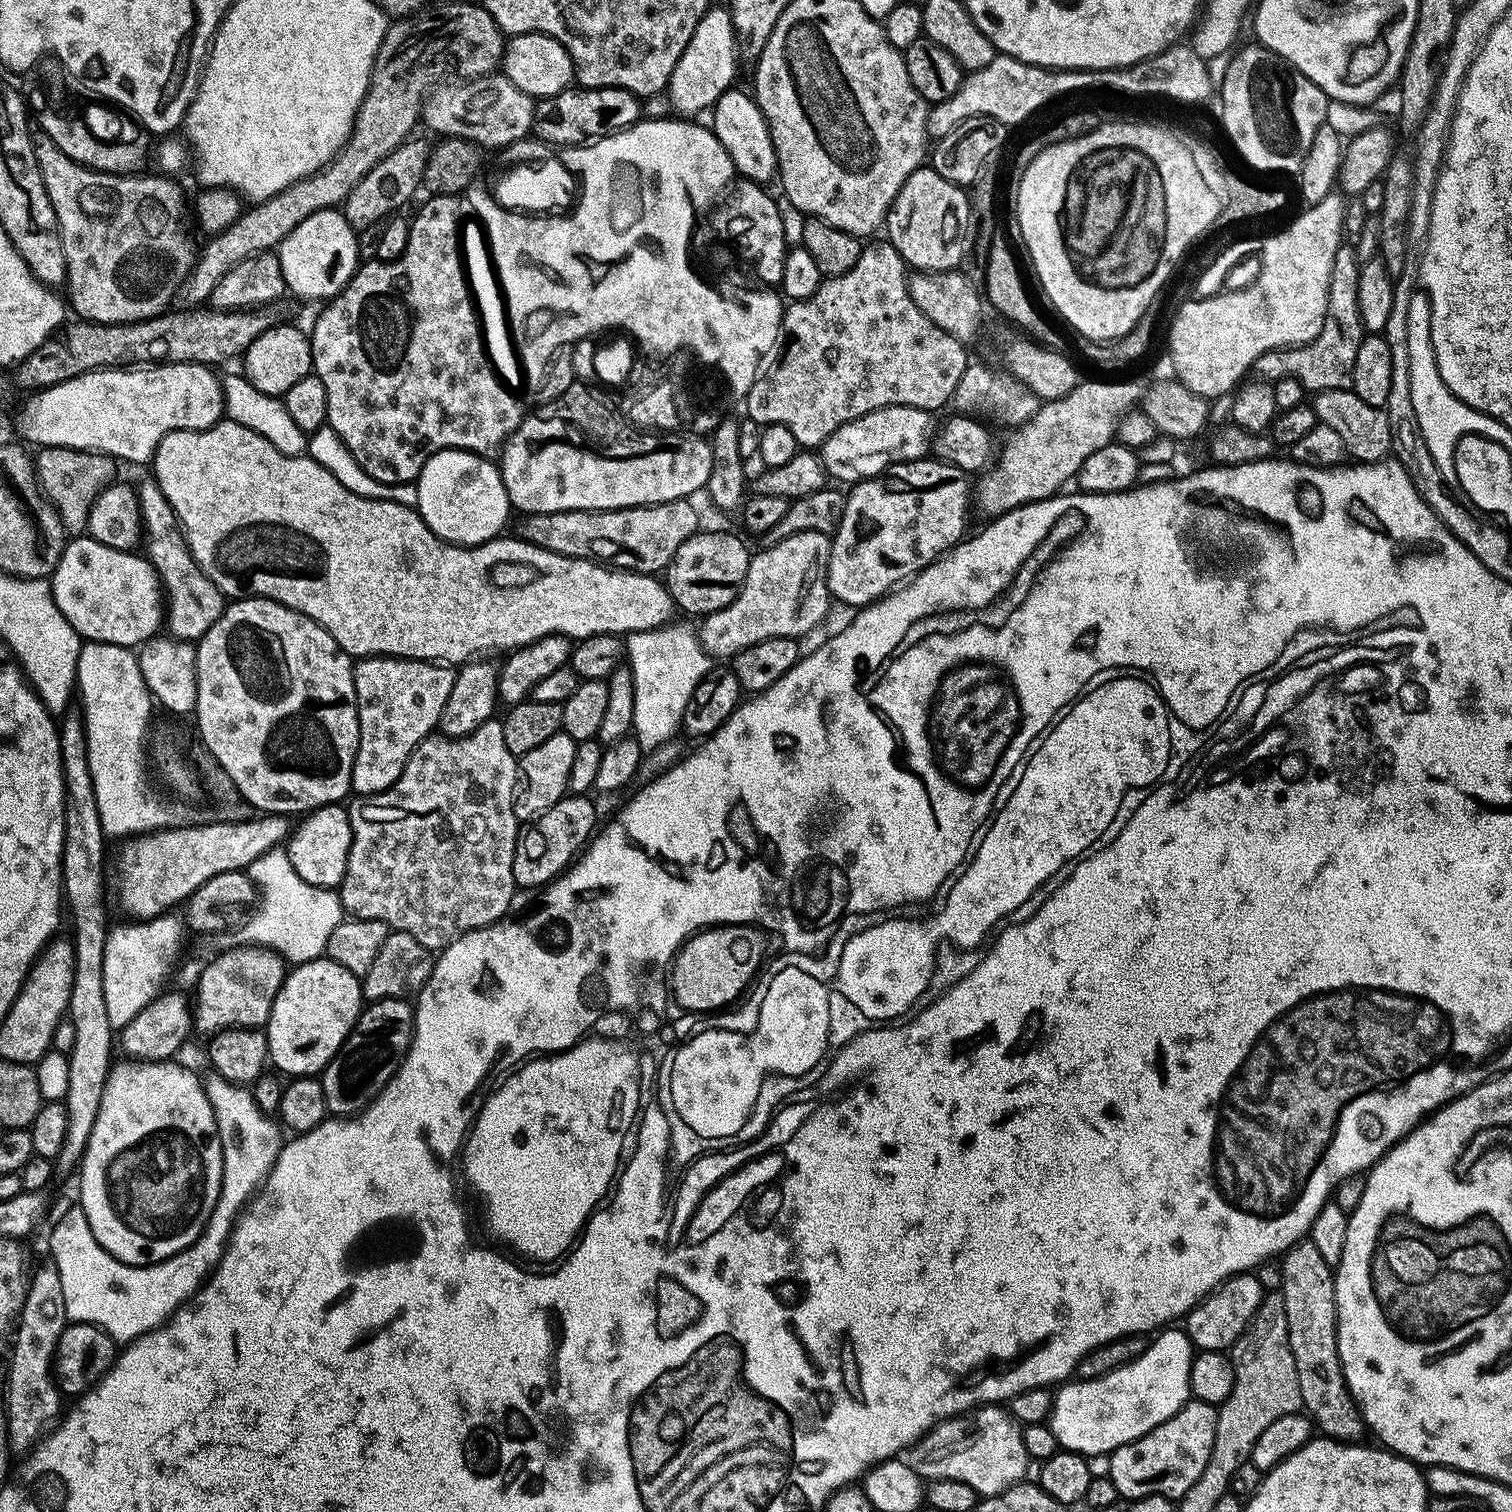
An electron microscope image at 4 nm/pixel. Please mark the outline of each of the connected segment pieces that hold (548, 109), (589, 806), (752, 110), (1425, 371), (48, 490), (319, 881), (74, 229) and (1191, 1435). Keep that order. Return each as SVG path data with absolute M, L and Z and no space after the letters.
M580 88L560 92L537 103L534 132L552 144L548 146L583 146L637 123L642 116L640 104L638 97L621 88Z
M565 794L558 802L554 802L554 806L550 806L550 810L546 810L546 814L542 814L537 820L525 823L519 829L514 848L514 882L517 889L543 889L556 880L585 851L586 845L597 831L596 804L592 798L588 794Z
M733 86L724 91L716 99L710 109L710 127L712 132L722 142L726 154L730 154L732 167L745 180L755 180L757 184L767 185L767 180L777 175L776 151L774 142L770 138L770 130L764 115L760 112L755 99L744 92L739 92L739 87Z
M1417 290L1410 298L1410 311L1406 317L1408 336L1408 356L1410 357L1410 398L1414 401L1414 414L1420 427L1422 438L1438 466L1443 480L1449 486L1457 485L1454 456L1459 437L1448 438L1448 400L1453 399L1452 391L1442 382L1438 374L1438 362L1434 358L1434 342L1430 338L1430 298L1427 292Z
M41 447L37 452L40 453L34 456L36 479L47 503L55 508L69 533L83 533L88 527L88 509L97 494L117 479L117 461L100 452L83 452L77 448Z
M343 803L327 804L313 808L303 817L300 829L295 829L286 841L286 851L290 866L298 870L298 878L310 882L316 888L339 889L346 874L346 862L352 845L352 827L348 809Z
M42 131L33 135L32 149L50 206L54 206L58 218L62 250L66 254L67 307L71 311L73 308L80 320L92 320L96 324L136 324L161 315L166 308L164 303L179 293L198 255L197 245L192 245L184 229L184 192L176 185L177 181L163 174L115 176L95 172L66 158Z
M1189 1399L1169 1420L1142 1438L1115 1448L1109 1455L1108 1477L1114 1482L1117 1497L1133 1500L1162 1494L1174 1502L1179 1501L1186 1490L1202 1478L1202 1470L1206 1470L1206 1462L1210 1462L1210 1450L1214 1450L1214 1434L1218 1426L1217 1411L1217 1405Z

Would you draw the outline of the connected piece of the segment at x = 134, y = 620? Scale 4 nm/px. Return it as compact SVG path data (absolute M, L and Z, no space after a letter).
M87 534L77 535L64 545L64 553L50 577L52 597L62 610L62 618L74 626L74 630L85 641L117 644L123 648L135 649L157 635L156 630L165 623L166 601L160 586L160 578L152 564L143 556L122 548L111 548L92 539Z

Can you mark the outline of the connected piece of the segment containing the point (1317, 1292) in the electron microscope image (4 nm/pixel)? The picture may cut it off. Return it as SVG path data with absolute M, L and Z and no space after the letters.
M1305 1238L1300 1240L1294 1247L1289 1248L1287 1252L1283 1253L1282 1259L1279 1261L1280 1269L1282 1270L1282 1286L1280 1292L1284 1298L1284 1305L1286 1306L1286 1322L1288 1323L1288 1337L1290 1338L1290 1350L1294 1354L1294 1370L1298 1370L1298 1390L1300 1391L1300 1403L1303 1411L1314 1421L1315 1427L1320 1428L1325 1437L1333 1440L1343 1440L1345 1442L1356 1442L1361 1439L1360 1435L1365 1435L1366 1429L1364 1427L1364 1420L1360 1416L1360 1411L1356 1408L1356 1403L1352 1400L1342 1368L1340 1366L1340 1359L1338 1358L1338 1338L1336 1337L1336 1282L1334 1279L1333 1265L1328 1264L1322 1255L1318 1254L1318 1249L1314 1246L1312 1239Z

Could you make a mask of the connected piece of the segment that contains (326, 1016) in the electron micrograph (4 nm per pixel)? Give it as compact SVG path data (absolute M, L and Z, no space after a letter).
M327 958L297 964L285 975L284 985L272 1003L272 1013L266 1025L268 1058L277 1073L288 1078L316 1076L336 1057L344 1045L344 1039L356 1025L362 1011L362 984L357 976L350 974L346 966Z

